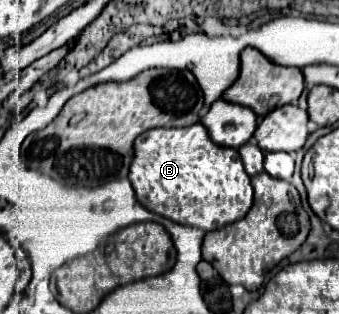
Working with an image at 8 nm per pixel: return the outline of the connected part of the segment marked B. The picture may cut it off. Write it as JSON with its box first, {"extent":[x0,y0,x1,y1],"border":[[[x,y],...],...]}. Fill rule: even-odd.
{"extent":[130,122,252,232],"border":[[[198,122],[188,128],[156,128],[134,142],[130,182],[136,198],[150,212],[206,232],[242,220],[252,206],[252,184],[236,148],[214,144]]]}

